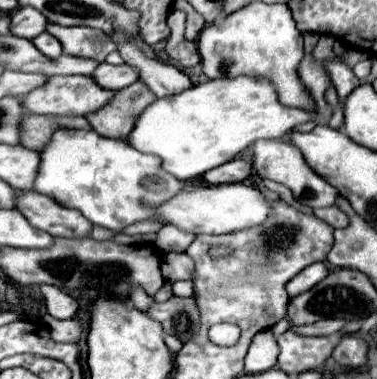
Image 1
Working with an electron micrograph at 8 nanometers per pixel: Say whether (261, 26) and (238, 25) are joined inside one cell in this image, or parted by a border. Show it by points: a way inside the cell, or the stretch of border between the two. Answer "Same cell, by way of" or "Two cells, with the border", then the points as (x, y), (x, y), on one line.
Same cell, by way of (249, 24)

